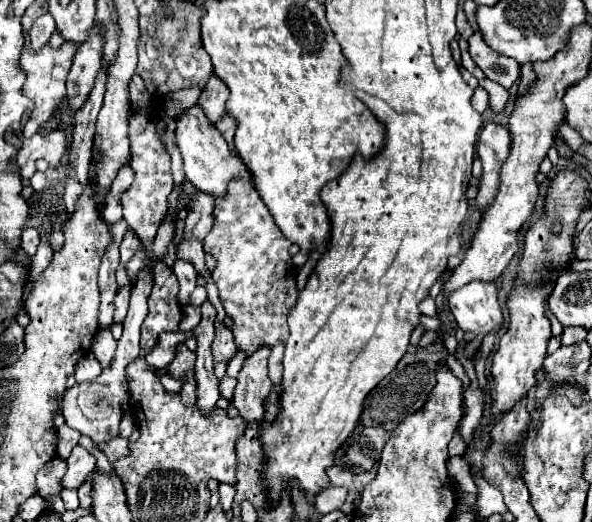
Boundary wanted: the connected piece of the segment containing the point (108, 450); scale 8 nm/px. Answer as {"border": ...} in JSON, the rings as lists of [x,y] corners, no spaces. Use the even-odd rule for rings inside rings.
{"border":[[[111,439],[109,443],[105,443],[105,447],[101,447],[101,451],[107,455],[107,459],[113,463],[117,459],[121,459],[123,455],[129,455],[129,441],[127,439]]]}

